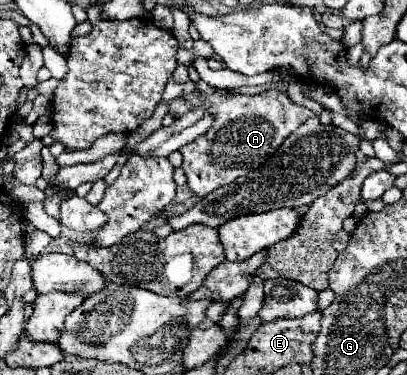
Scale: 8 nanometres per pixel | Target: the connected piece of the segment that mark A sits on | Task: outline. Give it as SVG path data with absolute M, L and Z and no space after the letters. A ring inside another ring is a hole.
M276 89L264 91L260 95L220 95L214 93L212 97L202 99L196 91L190 93L190 101L176 99L170 103L170 111L184 113L194 105L204 105L214 113L214 127L196 139L194 143L180 149L184 155L182 169L188 177L188 187L198 195L206 197L218 187L224 187L238 177L250 173L252 169L260 167L280 145L282 141L292 135L306 119L314 117L314 113L302 105L296 105L288 99L286 93Z

